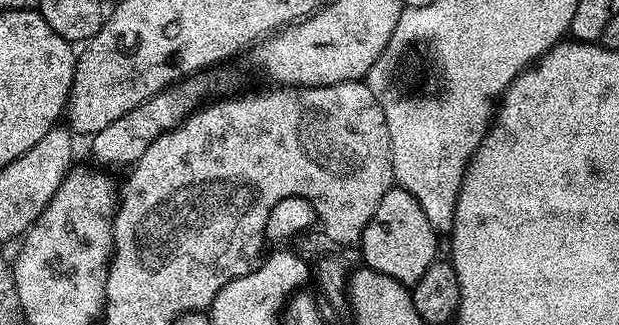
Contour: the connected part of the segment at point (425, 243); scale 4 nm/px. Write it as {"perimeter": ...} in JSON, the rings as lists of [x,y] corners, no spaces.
{"perimeter":[[[394,185],[390,191],[383,193],[383,201],[379,201],[379,209],[367,221],[367,229],[363,229],[359,240],[364,266],[375,269],[395,281],[412,285],[427,273],[427,269],[438,258],[438,232],[433,230],[431,221],[427,221],[427,213],[423,213],[419,201],[411,197],[402,187]]]}

